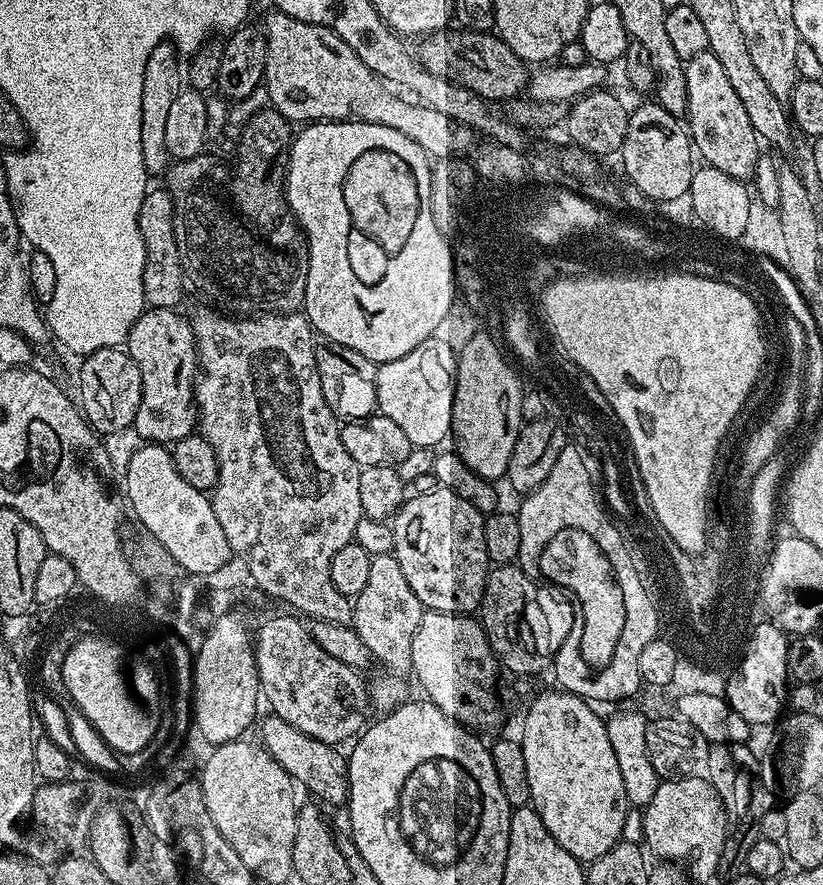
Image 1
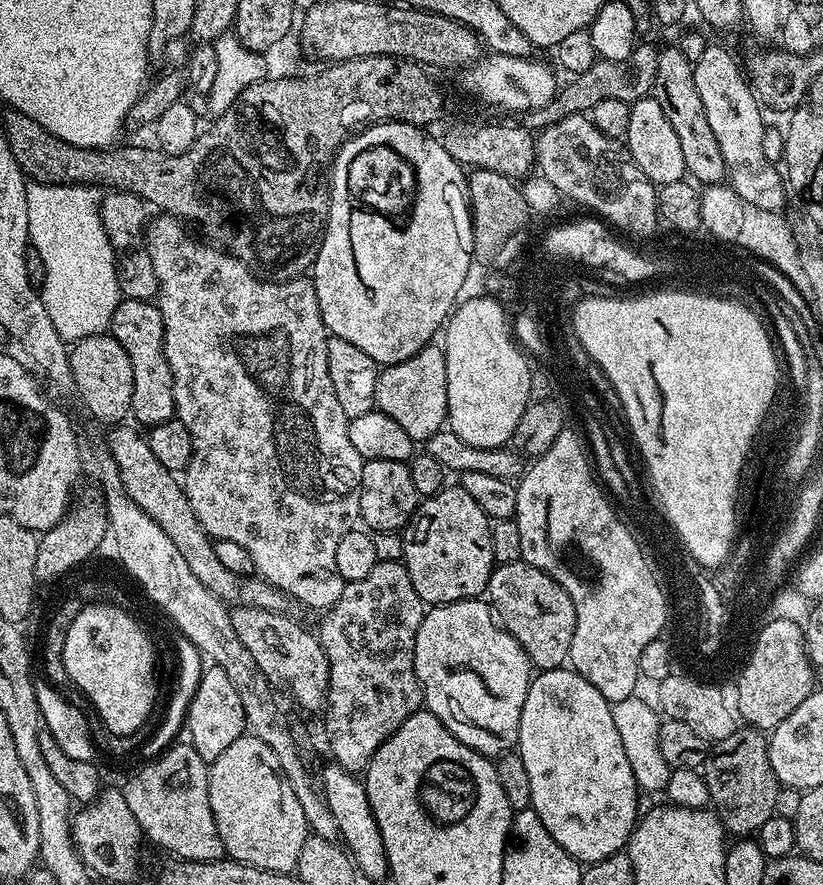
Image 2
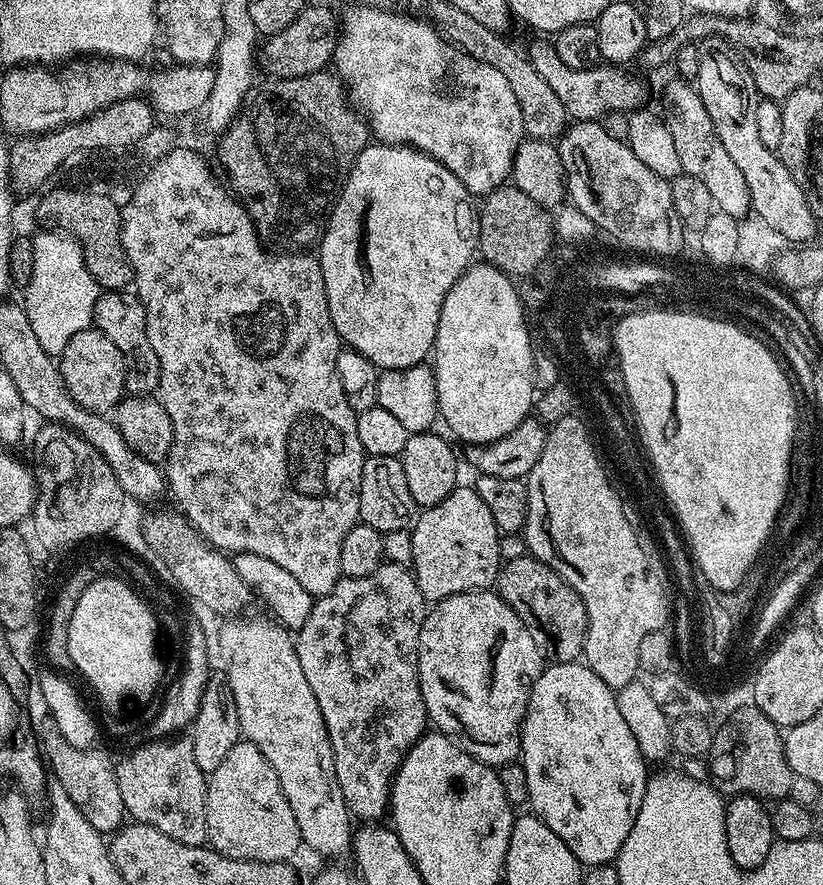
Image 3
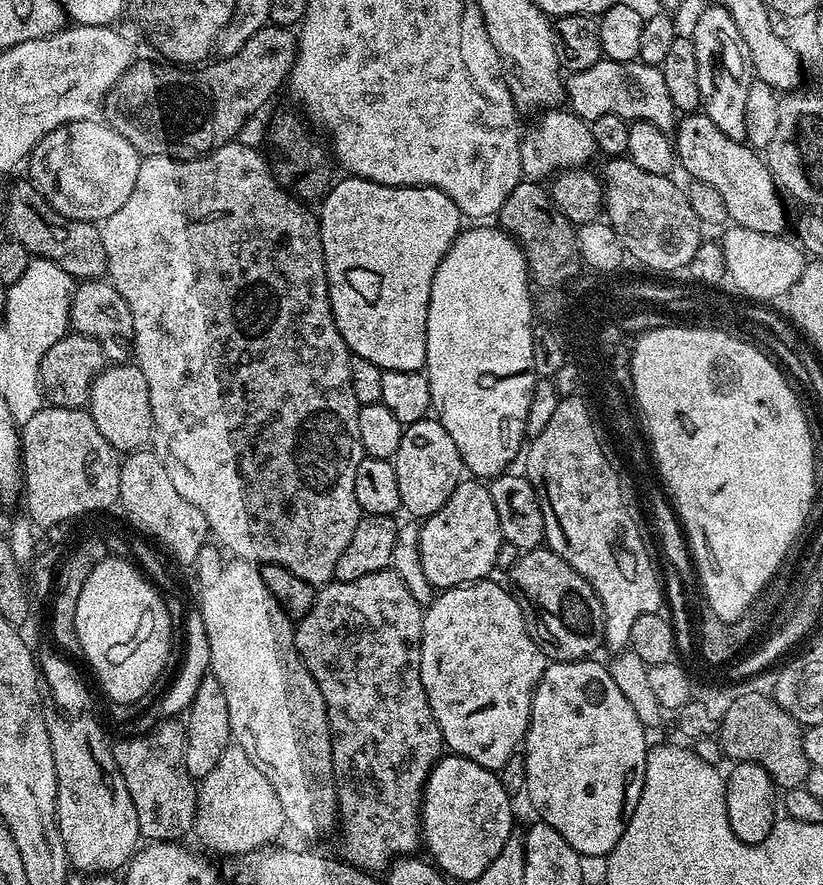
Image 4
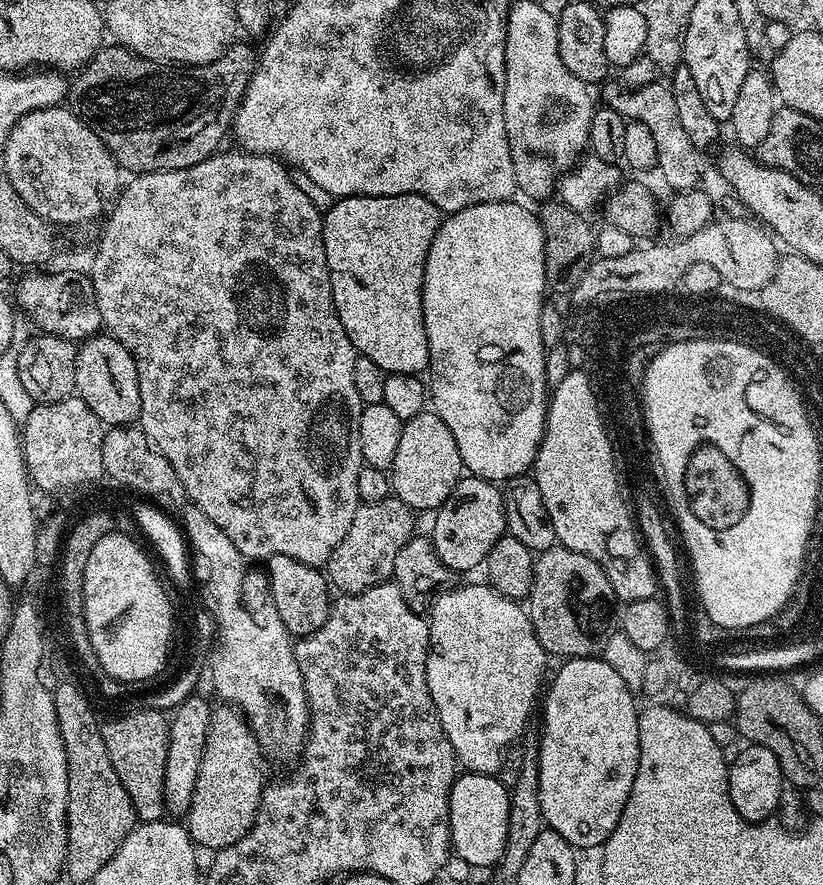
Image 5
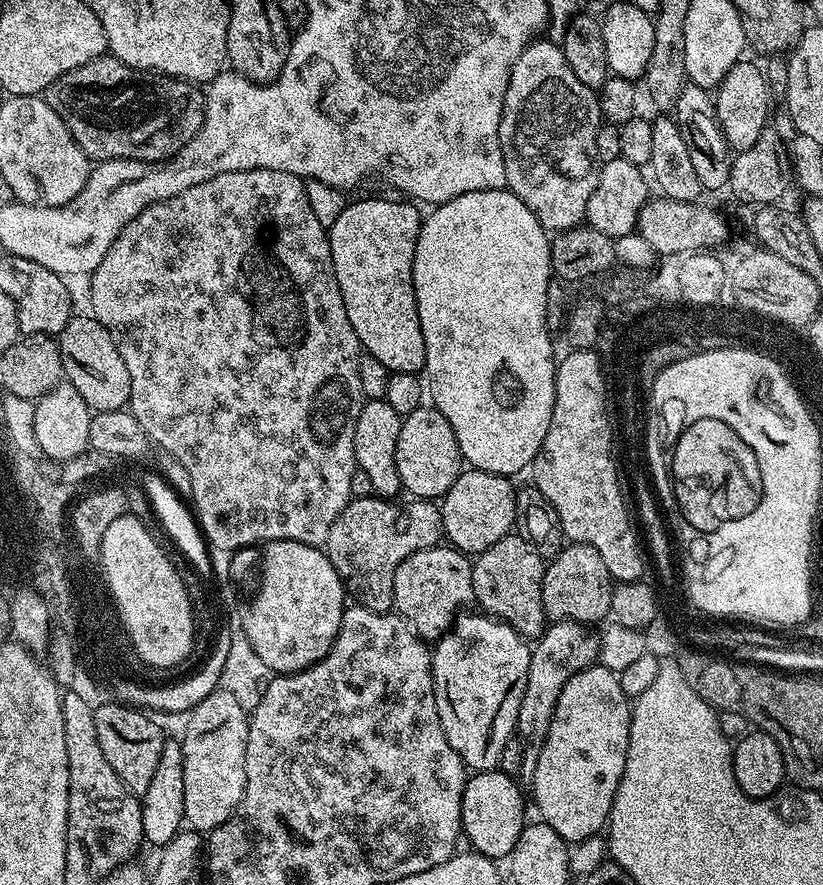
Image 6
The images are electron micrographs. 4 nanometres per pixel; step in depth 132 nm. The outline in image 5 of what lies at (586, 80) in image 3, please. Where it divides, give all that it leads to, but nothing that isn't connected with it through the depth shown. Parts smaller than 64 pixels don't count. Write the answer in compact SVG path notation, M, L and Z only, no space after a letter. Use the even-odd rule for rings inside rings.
M608 82L603 85L603 103L607 107L618 110L628 120L637 120L650 126L650 134L654 134L654 143L658 149L658 162L656 168L660 176L672 187L673 193L685 192L695 189L700 180L701 149L690 142L682 121L678 118L678 106L674 103L674 94L667 83L657 82L641 88L625 87L620 82Z

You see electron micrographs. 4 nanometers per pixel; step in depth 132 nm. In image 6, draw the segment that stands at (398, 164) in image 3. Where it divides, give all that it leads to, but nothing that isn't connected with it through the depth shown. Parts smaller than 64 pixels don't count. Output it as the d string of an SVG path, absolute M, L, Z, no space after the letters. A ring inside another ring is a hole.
M396 199L400 200L352 200L348 202L342 212L338 214L337 221L334 222L331 228L327 229L327 234L328 241L330 242L330 254L334 262L334 274L338 278L338 286L342 290L342 302L346 306L346 318L350 318L350 326L354 326L354 334L358 334L361 349L367 355L378 358L378 362L382 362L382 366L386 366L389 373L419 373L424 367L426 346L422 338L422 326L418 322L418 306L416 305L416 295L412 285L412 271L414 270L414 250L416 249L418 234L420 233L422 212L419 212L421 209L415 203L409 202L407 199Z

